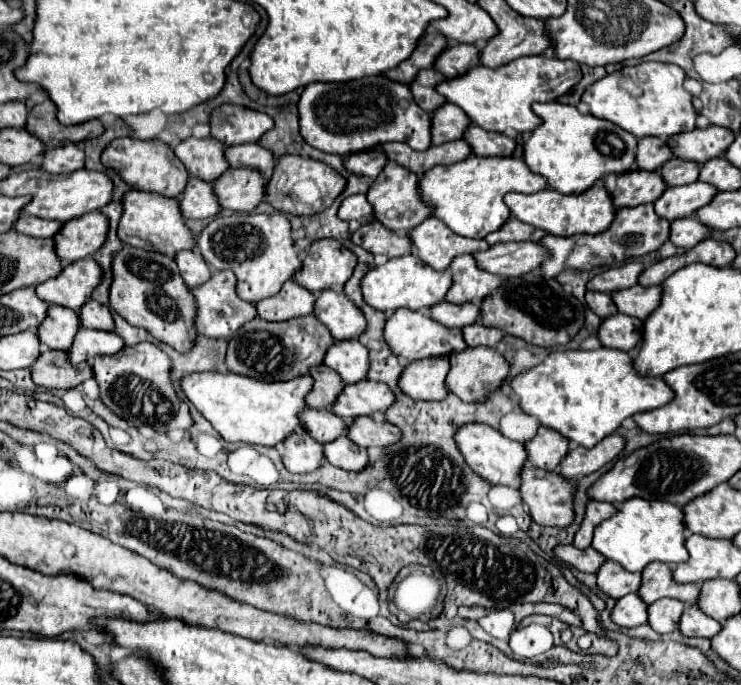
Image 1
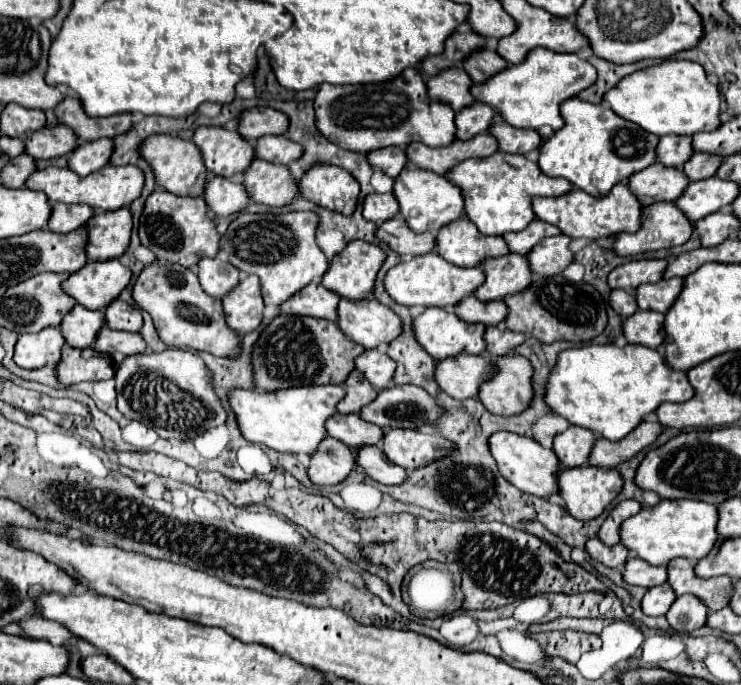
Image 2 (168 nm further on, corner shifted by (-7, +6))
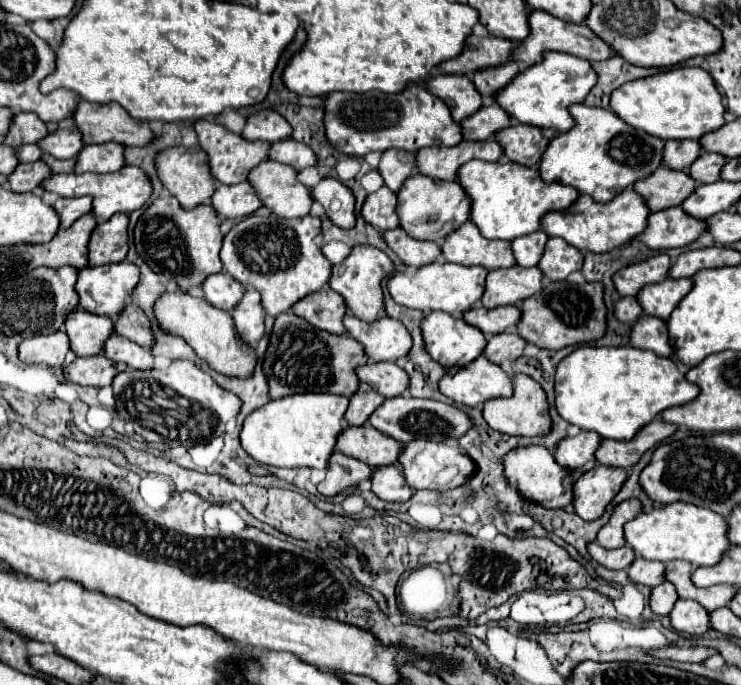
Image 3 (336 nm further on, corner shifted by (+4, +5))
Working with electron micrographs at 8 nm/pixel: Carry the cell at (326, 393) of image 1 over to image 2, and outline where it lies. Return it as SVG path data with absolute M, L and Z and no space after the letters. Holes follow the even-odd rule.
M354 370L348 376L348 382L344 382L344 388L348 390L348 396L344 398L344 402L340 402L340 414L358 414L378 394L358 370Z

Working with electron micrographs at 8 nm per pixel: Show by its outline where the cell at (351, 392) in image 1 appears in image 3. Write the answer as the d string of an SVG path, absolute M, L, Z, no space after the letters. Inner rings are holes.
M399 395L399 397L385 399L385 403L381 403L381 407L377 407L377 411L373 411L373 415L369 417L369 425L373 425L377 431L397 439L399 443L407 443L411 439L449 443L451 439L459 439L471 427L471 421L463 411L459 411L453 405L433 401L433 399Z

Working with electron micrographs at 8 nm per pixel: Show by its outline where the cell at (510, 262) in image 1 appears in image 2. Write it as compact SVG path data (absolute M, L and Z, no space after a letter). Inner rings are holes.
M564 234L544 238L542 242L538 242L532 248L532 254L528 254L532 270L544 278L560 274L566 266L574 262L574 252L568 246L570 238Z

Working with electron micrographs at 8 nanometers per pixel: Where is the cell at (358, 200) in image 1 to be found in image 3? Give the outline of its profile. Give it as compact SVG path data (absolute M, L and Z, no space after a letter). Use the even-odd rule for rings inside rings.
M383 185L379 191L367 195L367 199L361 207L361 217L369 225L373 225L381 231L395 229L399 225L395 205L397 205L397 195L393 191L389 191L389 187Z

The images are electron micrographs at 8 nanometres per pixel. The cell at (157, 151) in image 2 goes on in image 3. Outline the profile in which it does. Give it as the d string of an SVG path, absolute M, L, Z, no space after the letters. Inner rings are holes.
M179 145L179 147L167 147L159 151L155 157L155 169L157 169L157 177L163 183L163 187L181 203L183 209L193 209L201 205L215 191L213 175L209 173L209 165L207 165L207 155L197 145L193 147Z

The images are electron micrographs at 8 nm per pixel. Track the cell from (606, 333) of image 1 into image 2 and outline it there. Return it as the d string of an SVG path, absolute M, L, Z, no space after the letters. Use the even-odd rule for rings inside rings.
M638 310L624 320L624 334L630 344L660 348L664 342L664 314Z

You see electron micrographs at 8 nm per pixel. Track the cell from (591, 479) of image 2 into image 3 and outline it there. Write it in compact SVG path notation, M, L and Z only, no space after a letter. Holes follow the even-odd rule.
M597 465L581 473L573 481L573 511L585 521L599 519L625 479L627 471L621 467Z

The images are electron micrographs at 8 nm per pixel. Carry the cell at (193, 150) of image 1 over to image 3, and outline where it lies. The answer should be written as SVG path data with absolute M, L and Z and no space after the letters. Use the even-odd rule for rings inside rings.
M205 119L197 121L195 123L195 133L197 133L197 139L199 139L199 147L207 153L209 157L209 169L213 173L213 177L219 181L219 183L225 183L225 185L235 185L235 183L241 183L247 179L247 173L263 159L267 159L267 151L269 151L269 143L263 143L263 141L247 141L243 139L241 135L235 135L231 131L227 131L225 127L221 125L215 125L215 123L209 123Z

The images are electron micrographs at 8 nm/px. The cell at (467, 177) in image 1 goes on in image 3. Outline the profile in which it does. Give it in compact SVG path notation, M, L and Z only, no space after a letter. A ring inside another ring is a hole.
M469 161L459 167L459 185L471 197L471 221L479 227L485 239L505 239L529 235L539 229L539 221L547 211L563 211L577 197L577 189L559 183L545 183L533 167L517 165L513 161Z

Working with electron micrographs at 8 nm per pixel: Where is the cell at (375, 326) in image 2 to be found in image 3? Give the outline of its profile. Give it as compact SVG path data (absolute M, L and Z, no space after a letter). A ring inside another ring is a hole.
M347 313L343 323L345 323L345 329L347 329L347 335L357 339L365 347L365 353L369 355L371 363L375 363L375 361L395 361L395 359L407 355L409 349L411 349L409 331L403 327L401 321L397 321L397 319L393 319L393 317L385 315L385 313L381 315L381 319L375 319L373 323L365 323L363 319L357 319L355 315Z

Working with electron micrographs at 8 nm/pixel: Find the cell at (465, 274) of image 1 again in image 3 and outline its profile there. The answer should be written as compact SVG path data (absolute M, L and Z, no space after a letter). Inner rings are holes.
M507 267L489 271L485 283L485 295L481 305L487 309L501 305L517 305L523 299L537 295L541 291L541 271L537 267Z

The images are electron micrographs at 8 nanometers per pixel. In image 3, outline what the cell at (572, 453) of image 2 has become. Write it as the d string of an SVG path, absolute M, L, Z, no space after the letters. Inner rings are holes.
M581 431L575 437L565 437L561 439L561 443L557 445L553 457L557 459L557 463L569 471L589 471L593 469L595 463L595 449L599 447L599 435L595 431Z

